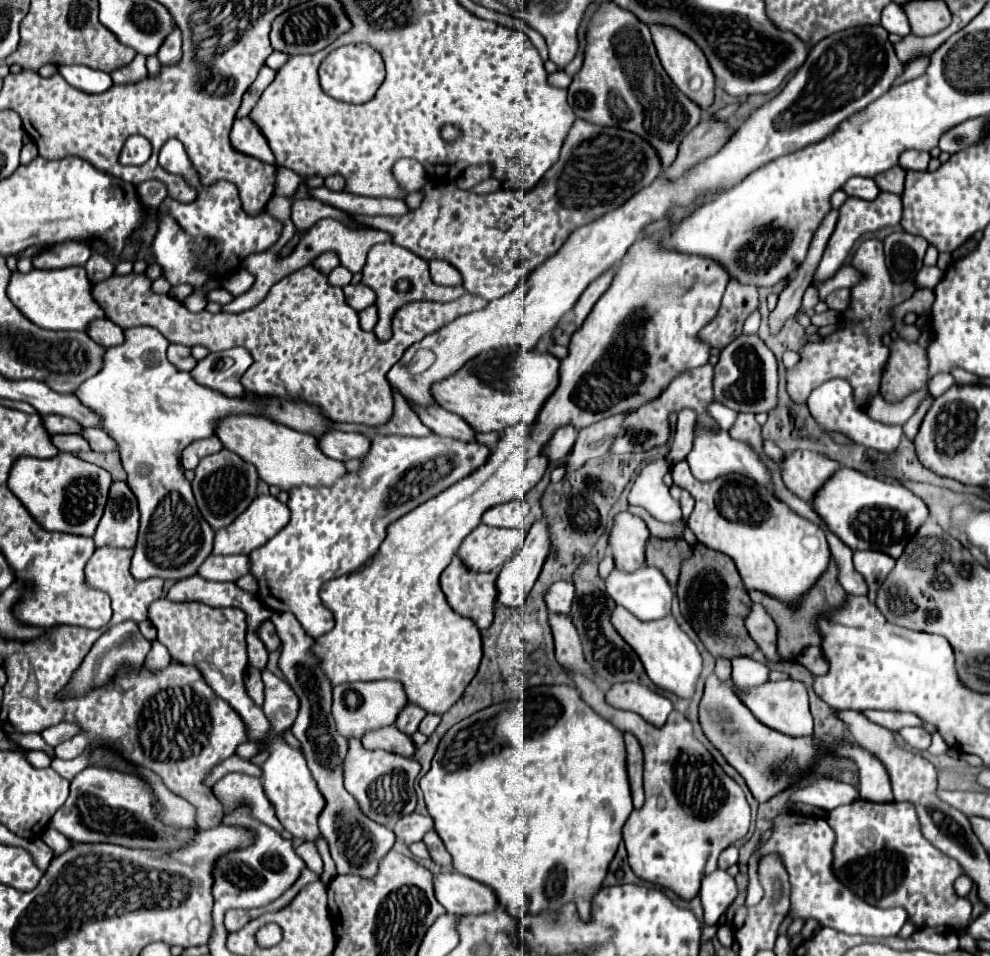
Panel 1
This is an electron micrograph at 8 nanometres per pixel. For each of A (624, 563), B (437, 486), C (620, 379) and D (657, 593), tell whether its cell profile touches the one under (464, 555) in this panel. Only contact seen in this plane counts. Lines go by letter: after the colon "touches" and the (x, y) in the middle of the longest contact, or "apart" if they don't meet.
A: apart
B: apart
C: touches (464, 537)
D: apart

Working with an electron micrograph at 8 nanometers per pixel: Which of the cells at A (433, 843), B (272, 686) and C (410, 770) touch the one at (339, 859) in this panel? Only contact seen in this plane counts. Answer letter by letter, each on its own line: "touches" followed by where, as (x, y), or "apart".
A: apart
B: touches (298, 700)
C: touches (353, 795)

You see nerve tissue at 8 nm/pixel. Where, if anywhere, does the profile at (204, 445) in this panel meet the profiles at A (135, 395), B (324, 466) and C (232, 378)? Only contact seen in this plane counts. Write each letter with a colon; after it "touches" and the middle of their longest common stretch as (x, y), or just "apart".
A: touches (187, 446)
B: touches (219, 440)
C: apart

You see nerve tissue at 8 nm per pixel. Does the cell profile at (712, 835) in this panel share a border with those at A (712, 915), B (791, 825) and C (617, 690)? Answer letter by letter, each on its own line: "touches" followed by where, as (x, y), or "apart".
A: touches (703, 878)
B: apart
C: touches (635, 712)

